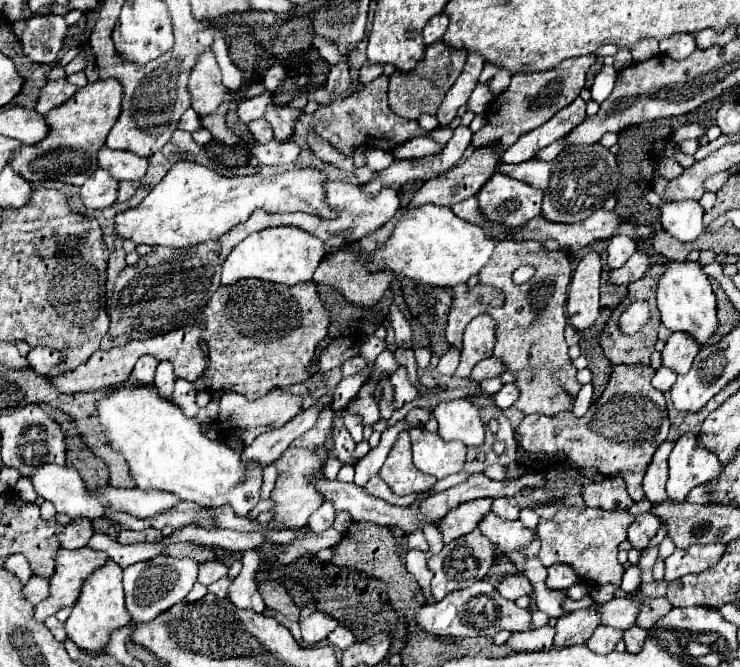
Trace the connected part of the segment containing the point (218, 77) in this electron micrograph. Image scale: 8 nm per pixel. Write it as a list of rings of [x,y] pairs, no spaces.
[[[204,51],[196,61],[188,89],[192,91],[192,109],[198,115],[206,117],[220,107],[228,89],[222,85],[222,73],[212,51]]]

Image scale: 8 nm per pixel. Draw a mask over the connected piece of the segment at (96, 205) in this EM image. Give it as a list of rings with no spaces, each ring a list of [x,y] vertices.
[[[96,169],[92,177],[80,187],[80,197],[86,207],[92,209],[104,209],[110,207],[116,201],[118,193],[118,181],[104,169]]]

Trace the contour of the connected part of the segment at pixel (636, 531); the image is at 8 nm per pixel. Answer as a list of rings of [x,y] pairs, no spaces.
[[[652,513],[638,515],[636,521],[632,523],[632,527],[628,529],[628,541],[632,543],[632,547],[642,551],[648,547],[648,541],[656,535],[658,527],[660,527],[660,519],[656,515],[652,515]]]

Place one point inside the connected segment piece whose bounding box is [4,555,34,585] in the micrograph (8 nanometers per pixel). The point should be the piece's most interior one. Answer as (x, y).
(16, 564)

